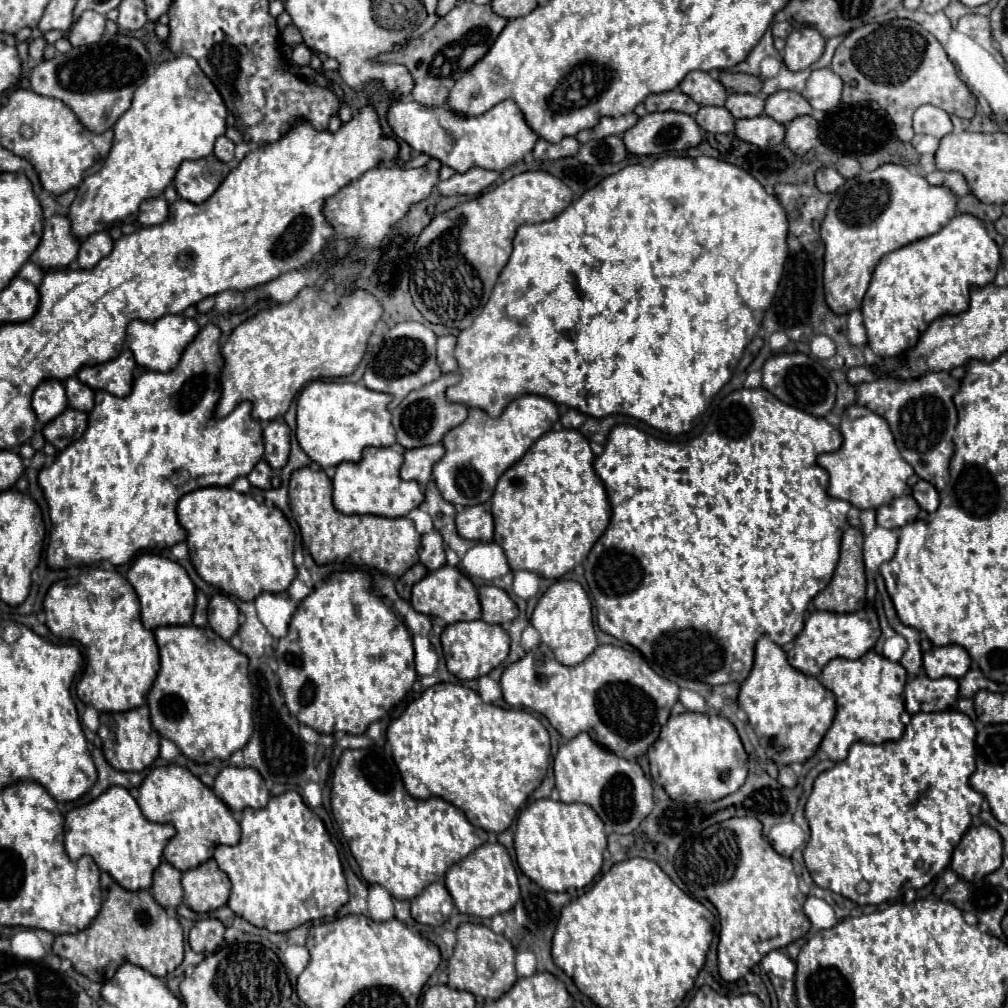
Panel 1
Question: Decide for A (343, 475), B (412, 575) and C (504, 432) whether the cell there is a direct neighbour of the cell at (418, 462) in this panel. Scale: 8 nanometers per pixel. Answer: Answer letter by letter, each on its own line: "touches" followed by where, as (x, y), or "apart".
A: touches (402, 478)
B: apart
C: touches (438, 461)

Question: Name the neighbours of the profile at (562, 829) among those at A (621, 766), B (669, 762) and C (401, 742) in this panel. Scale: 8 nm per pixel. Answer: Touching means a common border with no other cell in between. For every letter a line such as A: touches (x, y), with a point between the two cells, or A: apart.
A: touches (590, 806)
B: apart
C: touches (519, 811)

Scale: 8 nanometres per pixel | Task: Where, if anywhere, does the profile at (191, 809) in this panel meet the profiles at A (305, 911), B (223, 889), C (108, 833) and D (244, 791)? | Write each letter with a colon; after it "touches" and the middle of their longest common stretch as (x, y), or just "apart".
A: touches (233, 844)
B: touches (198, 865)
C: touches (156, 822)
D: touches (222, 801)

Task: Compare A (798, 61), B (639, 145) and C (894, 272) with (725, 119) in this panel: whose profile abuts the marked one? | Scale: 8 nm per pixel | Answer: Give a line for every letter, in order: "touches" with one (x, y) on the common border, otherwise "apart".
A: apart
B: touches (698, 125)
C: apart

